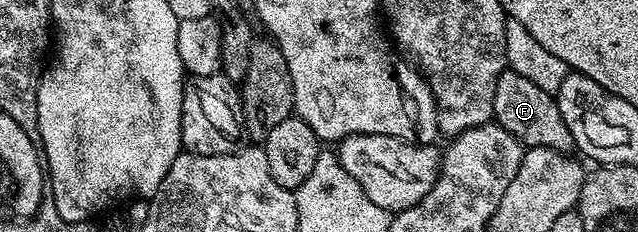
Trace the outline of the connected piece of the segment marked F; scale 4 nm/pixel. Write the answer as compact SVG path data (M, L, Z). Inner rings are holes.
M511 70L501 73L495 86L495 102L493 103L493 120L507 134L511 134L526 149L550 148L566 154L574 151L573 135L567 130L567 122L563 122L563 114L559 114L554 93L539 90L535 82L523 78L523 74L515 74Z

